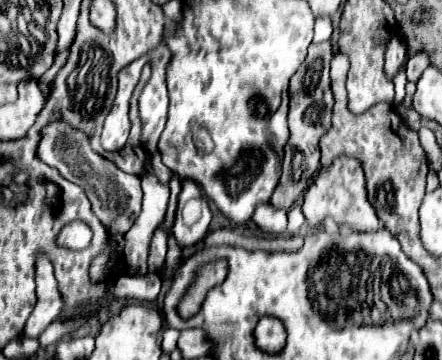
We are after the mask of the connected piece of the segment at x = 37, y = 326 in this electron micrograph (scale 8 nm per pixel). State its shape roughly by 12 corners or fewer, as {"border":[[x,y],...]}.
{"border":[[36,262],[38,304],[24,324],[38,338],[62,312],[54,268]]}

